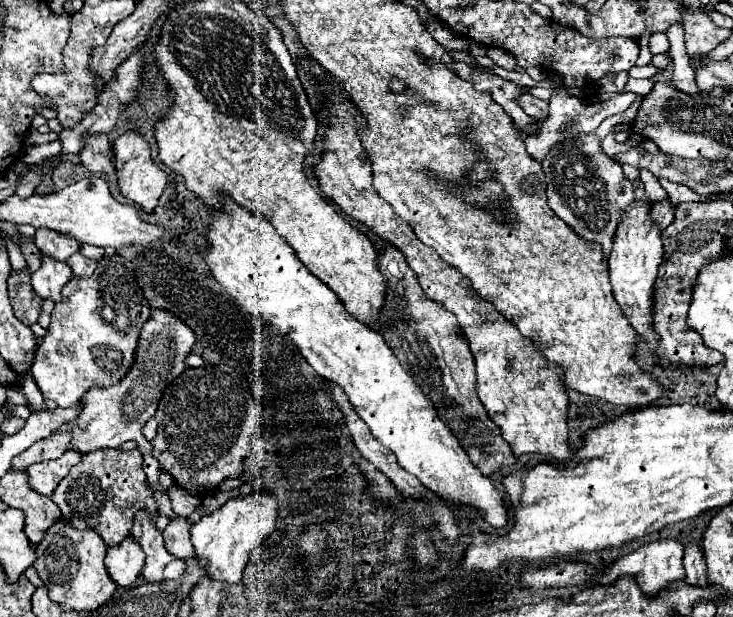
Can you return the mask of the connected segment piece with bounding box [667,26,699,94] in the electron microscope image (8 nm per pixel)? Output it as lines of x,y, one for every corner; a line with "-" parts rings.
673,26
667,34
669,38
669,52
671,52
671,60
673,60
673,84
677,90
687,92
687,94
699,94
699,88
695,84
695,72
689,64
689,56
685,52
685,44
683,44
683,28
681,26

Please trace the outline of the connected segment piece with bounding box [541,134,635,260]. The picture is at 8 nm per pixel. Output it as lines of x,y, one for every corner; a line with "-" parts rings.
583,134
577,140
565,140
551,148
541,166
551,210
581,238
599,242
603,246
603,258
607,260
617,226
623,220
625,210
635,202
633,184
625,178
621,164
601,152
597,136

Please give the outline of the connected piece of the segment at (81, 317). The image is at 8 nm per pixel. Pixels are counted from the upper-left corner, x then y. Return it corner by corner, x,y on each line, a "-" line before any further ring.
117,252
105,254
99,260
97,270
87,276
73,276
63,288
63,300
55,306
51,314
51,324
47,328
47,336
37,348
37,356
31,366
31,376
35,384
41,388
45,398
57,402
57,406
67,408
73,406
89,388
93,386
109,386
115,384
125,368
133,360
133,352
137,348
137,338
141,324
149,318
149,302
143,296
141,286
135,280
135,268
129,260
119,256

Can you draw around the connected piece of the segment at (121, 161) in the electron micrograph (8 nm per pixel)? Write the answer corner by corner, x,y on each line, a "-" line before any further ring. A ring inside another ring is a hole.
135,128
135,130
129,130
115,140
113,152
115,152
115,164
117,164
121,194
127,196
129,200
133,200
135,204
139,204
141,210
151,212
157,206
157,200
159,200
159,196
167,184
167,174
161,168
157,168
157,164
153,164
151,144
139,132
139,128

